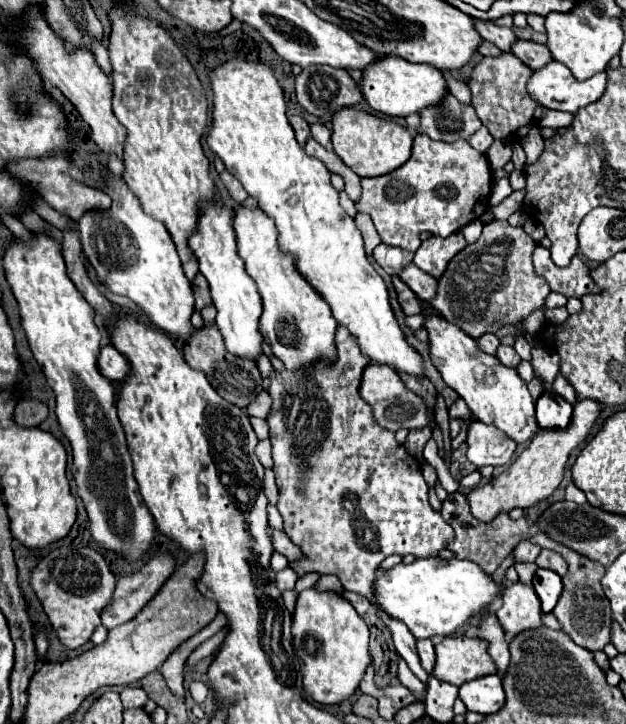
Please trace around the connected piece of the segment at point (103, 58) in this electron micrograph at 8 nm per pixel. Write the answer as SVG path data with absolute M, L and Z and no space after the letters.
M93 44L93 52L95 52L95 60L97 60L99 68L109 76L109 74L111 74L111 64L109 64L107 48L105 48L103 44Z

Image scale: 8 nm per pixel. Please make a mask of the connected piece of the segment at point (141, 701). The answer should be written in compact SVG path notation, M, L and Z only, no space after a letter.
M123 688L121 700L125 708L143 708L147 702L147 694L143 688Z

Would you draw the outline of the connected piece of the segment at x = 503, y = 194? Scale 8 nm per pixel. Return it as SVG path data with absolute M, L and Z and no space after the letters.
M507 178L497 180L497 182L495 182L495 186L493 186L493 190L491 190L489 204L491 204L491 206L497 206L497 204L499 204L503 198L507 198L511 192L513 192L513 190L511 190L511 184L509 184L509 180L507 180Z

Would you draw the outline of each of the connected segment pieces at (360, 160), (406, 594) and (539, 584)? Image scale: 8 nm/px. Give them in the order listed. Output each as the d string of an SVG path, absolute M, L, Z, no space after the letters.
M345 108L333 114L333 150L335 154L361 178L373 178L393 172L397 166L403 166L411 156L413 136L407 128L389 118L379 118L355 108Z
M417 558L411 564L395 564L383 570L373 582L373 604L389 618L401 620L411 634L421 638L449 636L471 616L483 614L491 600L501 594L491 576L469 560L443 560L443 558Z
M537 570L535 576L533 576L533 586L535 586L535 592L541 600L541 610L547 614L555 608L557 600L559 600L559 594L563 590L563 584L561 584L561 578L555 574L555 572L549 572L549 570Z

